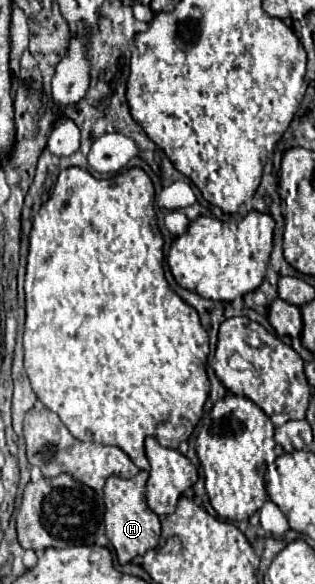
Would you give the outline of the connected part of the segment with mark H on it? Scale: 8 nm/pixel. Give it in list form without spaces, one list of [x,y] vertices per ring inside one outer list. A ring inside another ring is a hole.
[[[139,471],[133,479],[121,479],[121,477],[109,477],[103,489],[103,499],[105,499],[105,529],[107,529],[107,539],[111,541],[119,565],[131,563],[135,557],[145,555],[145,551],[155,549],[161,539],[161,525],[159,517],[147,507],[145,503],[145,483],[147,483],[147,473]]]

